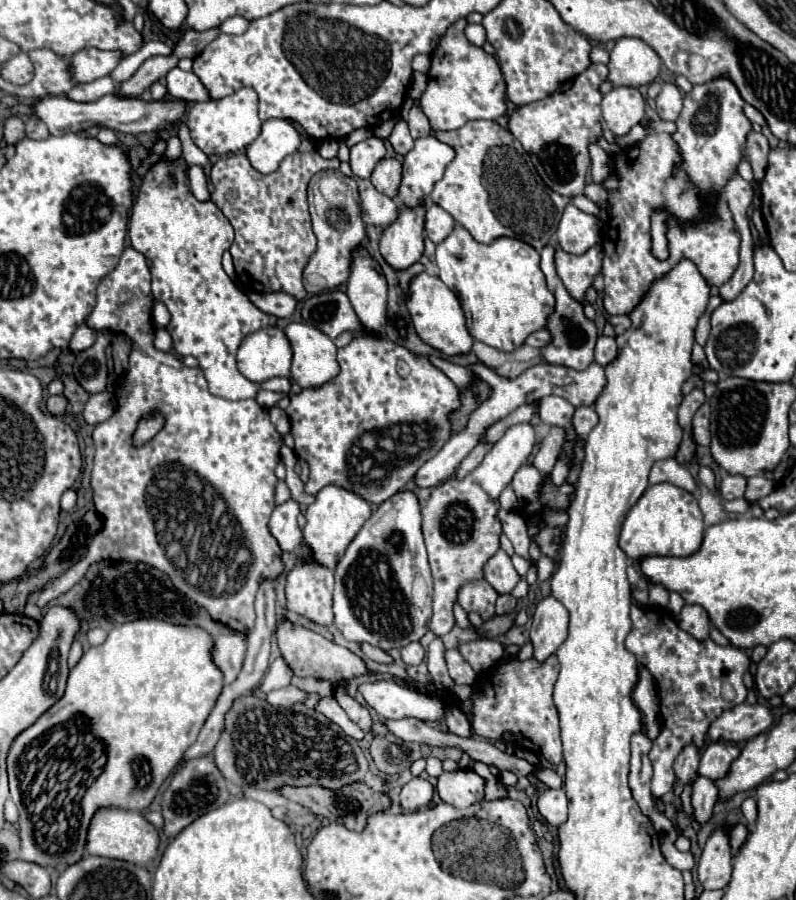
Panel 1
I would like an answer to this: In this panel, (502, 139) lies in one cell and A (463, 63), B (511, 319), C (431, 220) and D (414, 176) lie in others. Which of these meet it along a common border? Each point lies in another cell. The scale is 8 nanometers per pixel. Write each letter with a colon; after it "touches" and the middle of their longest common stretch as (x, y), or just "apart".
A: touches (463, 124)
B: touches (496, 238)
C: touches (444, 210)
D: touches (448, 163)

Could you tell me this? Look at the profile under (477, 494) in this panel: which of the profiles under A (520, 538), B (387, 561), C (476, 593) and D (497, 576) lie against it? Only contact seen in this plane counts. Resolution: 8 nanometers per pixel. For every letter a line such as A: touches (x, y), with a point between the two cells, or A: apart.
A: touches (498, 520)
B: touches (429, 566)
C: touches (464, 583)
D: touches (486, 562)

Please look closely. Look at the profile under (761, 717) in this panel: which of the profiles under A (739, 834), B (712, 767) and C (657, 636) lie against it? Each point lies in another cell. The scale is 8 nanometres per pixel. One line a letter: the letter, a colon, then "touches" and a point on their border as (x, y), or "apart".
A: apart
B: touches (724, 741)
C: touches (720, 715)

